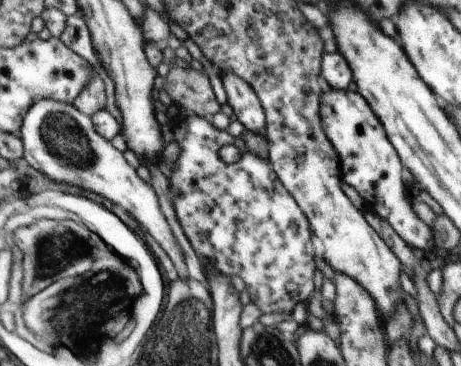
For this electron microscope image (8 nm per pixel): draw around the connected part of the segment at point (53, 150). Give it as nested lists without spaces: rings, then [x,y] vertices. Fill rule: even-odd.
[[[46,99],[39,101],[27,113],[19,136],[24,141],[23,160],[26,163],[55,181],[65,181],[77,187],[81,183],[81,187],[89,189],[95,197],[111,199],[113,205],[123,205],[123,209],[127,209],[147,229],[147,233],[153,235],[153,239],[167,251],[167,255],[175,263],[175,269],[179,271],[179,277],[187,277],[185,257],[177,245],[167,217],[161,211],[161,203],[155,189],[137,175],[135,167],[125,159],[123,152],[98,132],[92,117],[81,113],[74,105]]]

